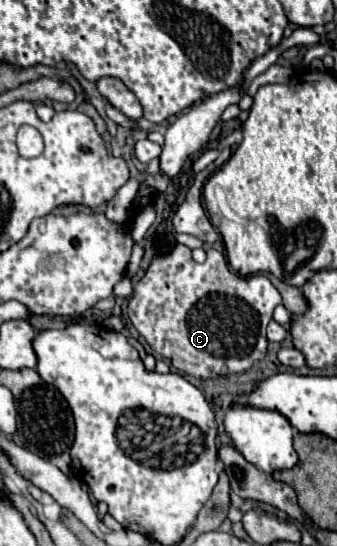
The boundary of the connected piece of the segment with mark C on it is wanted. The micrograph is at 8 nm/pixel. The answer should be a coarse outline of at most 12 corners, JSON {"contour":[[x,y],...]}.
{"contour":[[209,247],[155,255],[133,327],[187,375],[263,361],[283,299]]}

